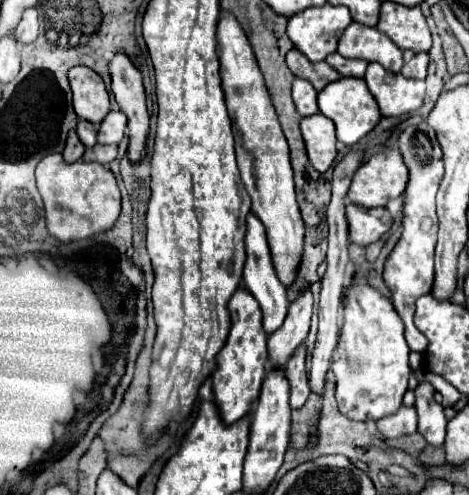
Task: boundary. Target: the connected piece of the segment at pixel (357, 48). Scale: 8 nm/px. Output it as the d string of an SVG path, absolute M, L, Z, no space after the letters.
M355 21L343 31L337 51L349 59L359 57L365 61L377 61L391 73L399 73L403 67L403 51L385 33Z

